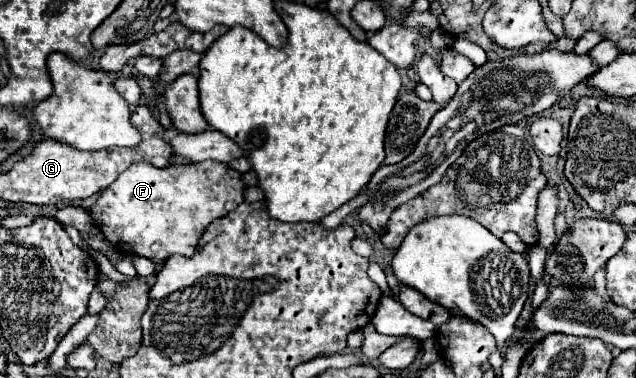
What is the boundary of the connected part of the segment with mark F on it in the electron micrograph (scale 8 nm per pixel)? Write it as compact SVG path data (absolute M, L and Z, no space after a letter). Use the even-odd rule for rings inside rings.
M217 160L167 168L137 162L101 192L87 212L117 252L145 256L161 268L173 254L193 256L207 226L233 212L245 200L245 188L243 174Z

